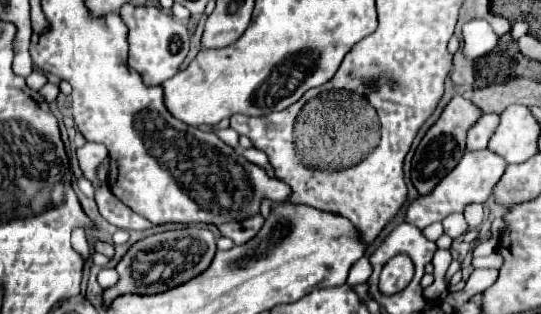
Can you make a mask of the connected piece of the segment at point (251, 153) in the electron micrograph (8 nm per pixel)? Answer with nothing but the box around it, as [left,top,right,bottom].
[244,148,274,176]

